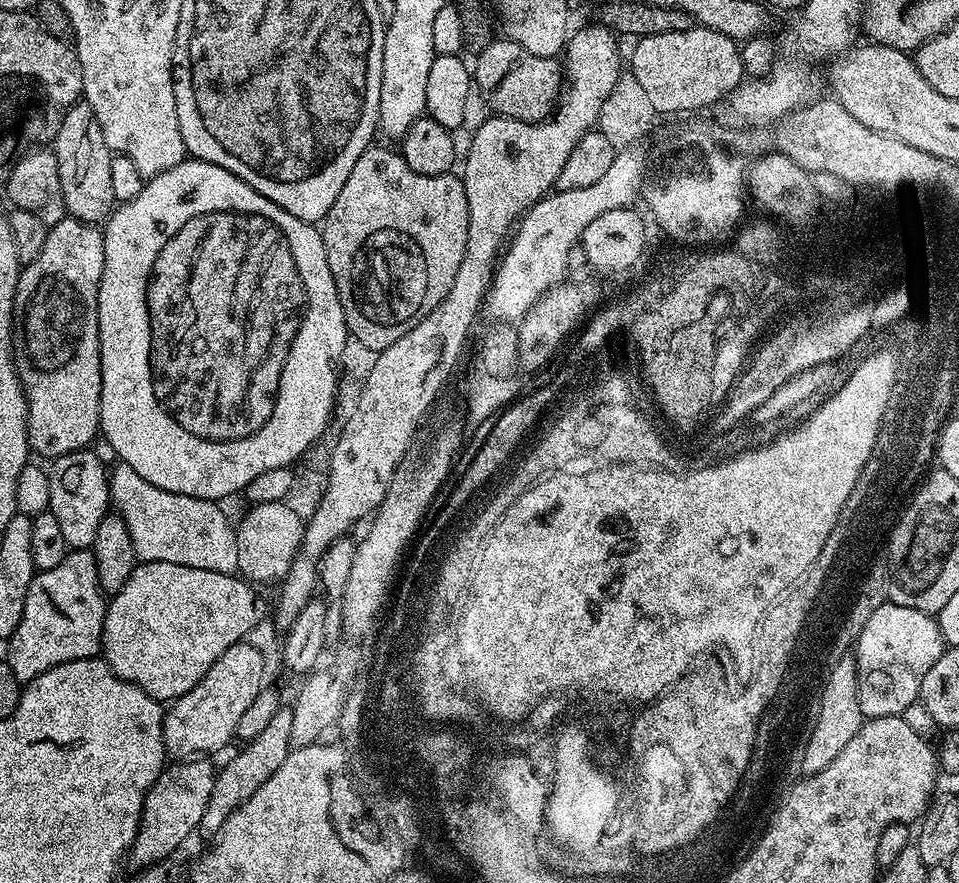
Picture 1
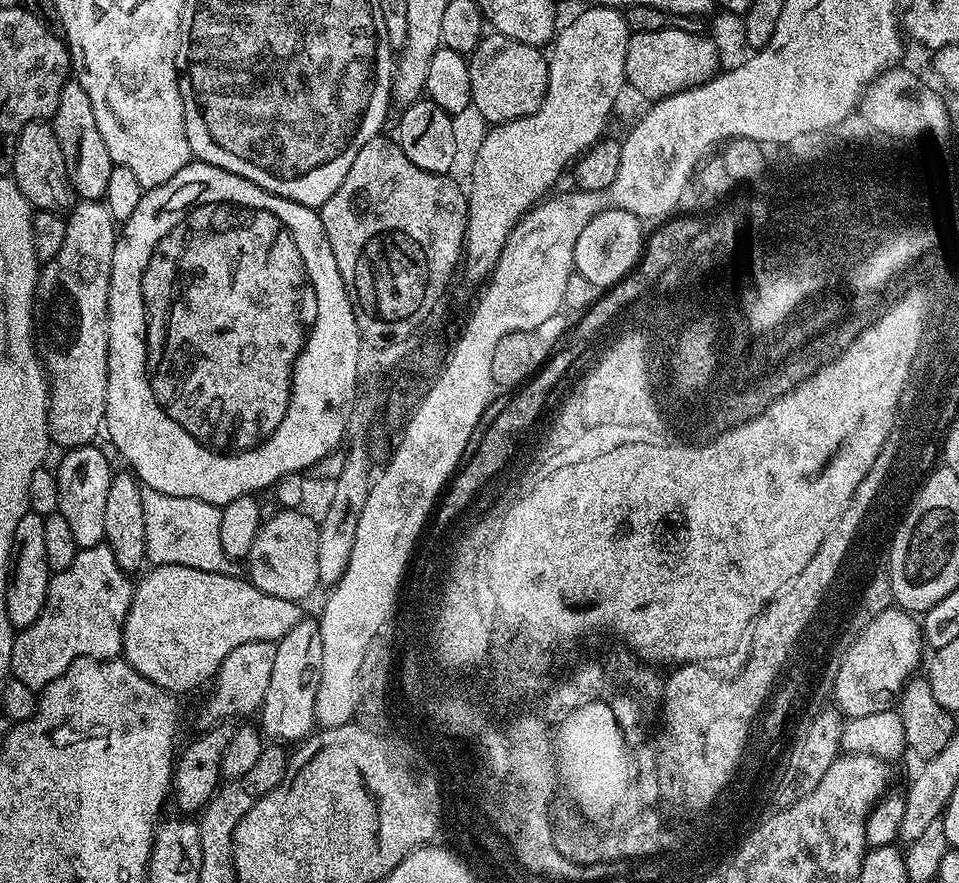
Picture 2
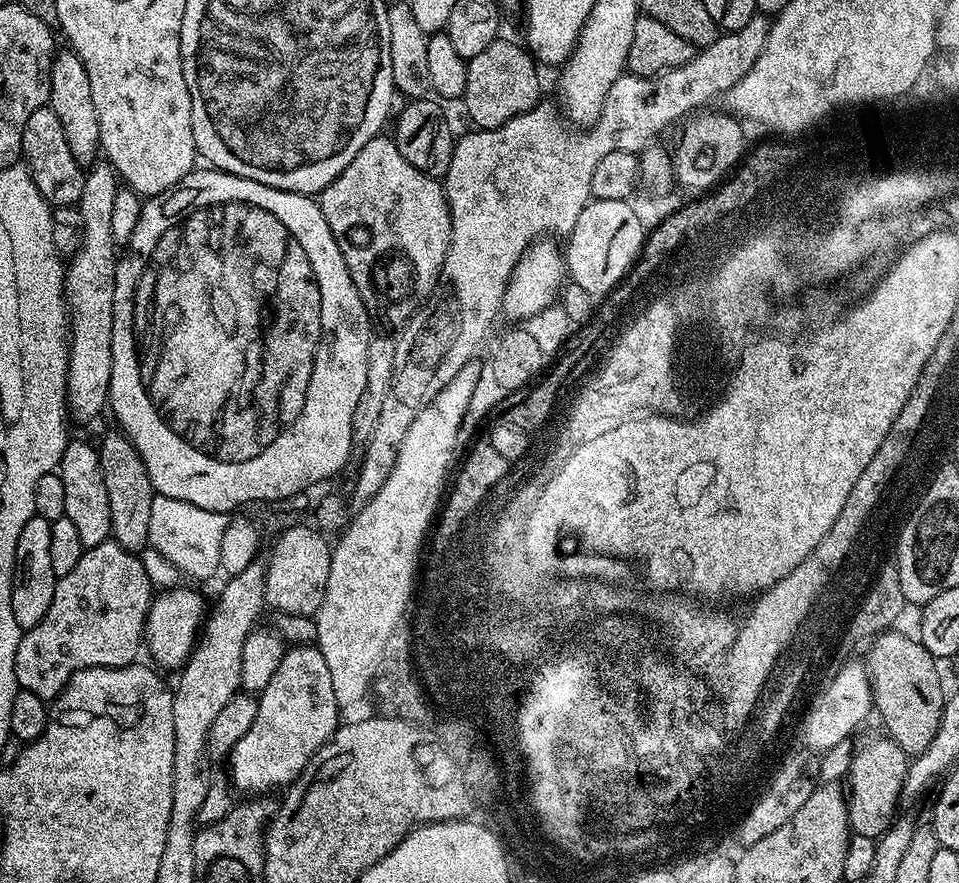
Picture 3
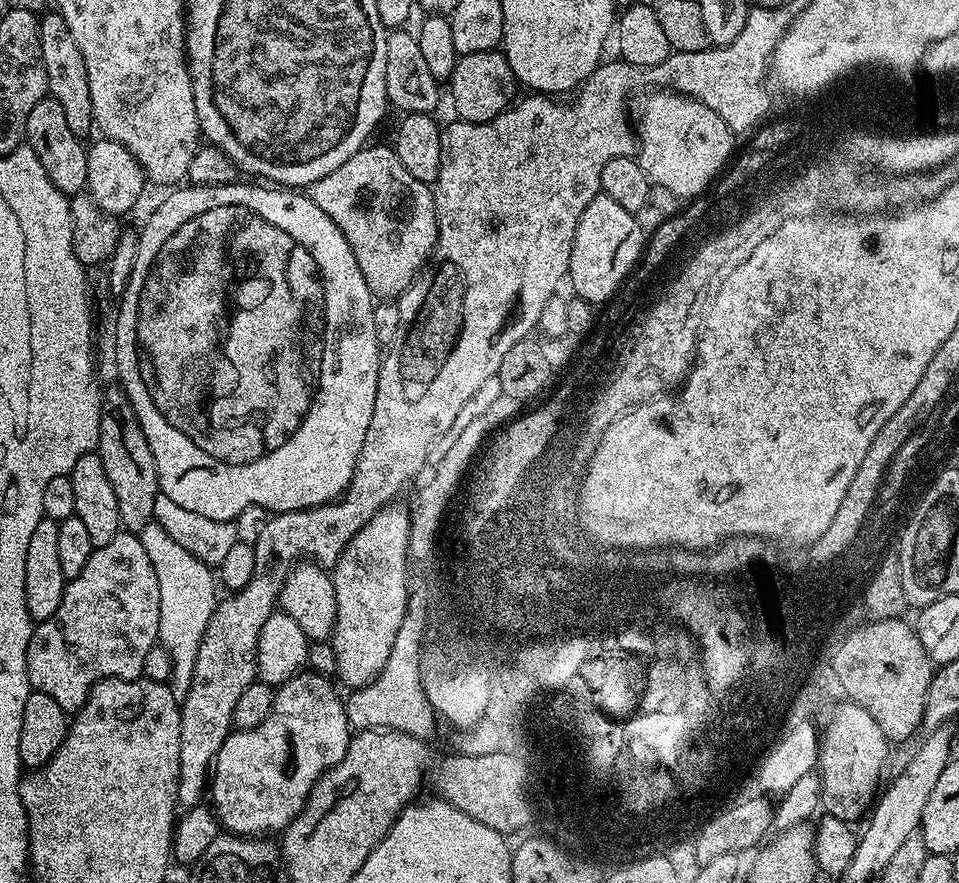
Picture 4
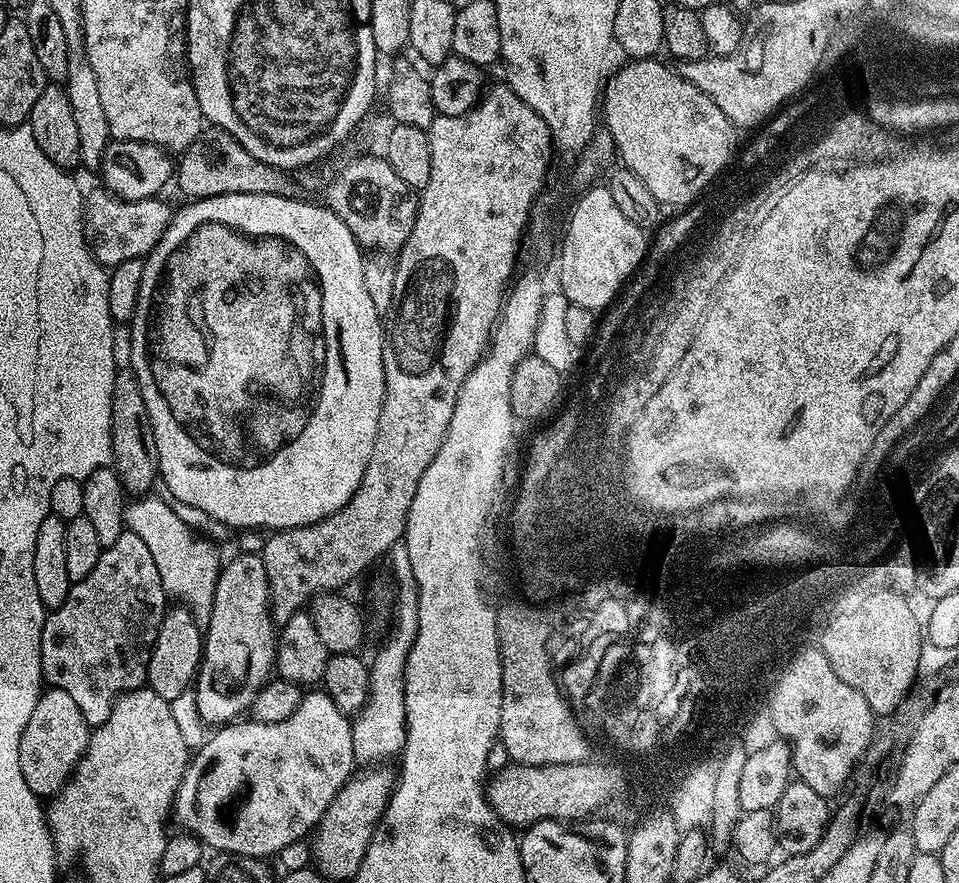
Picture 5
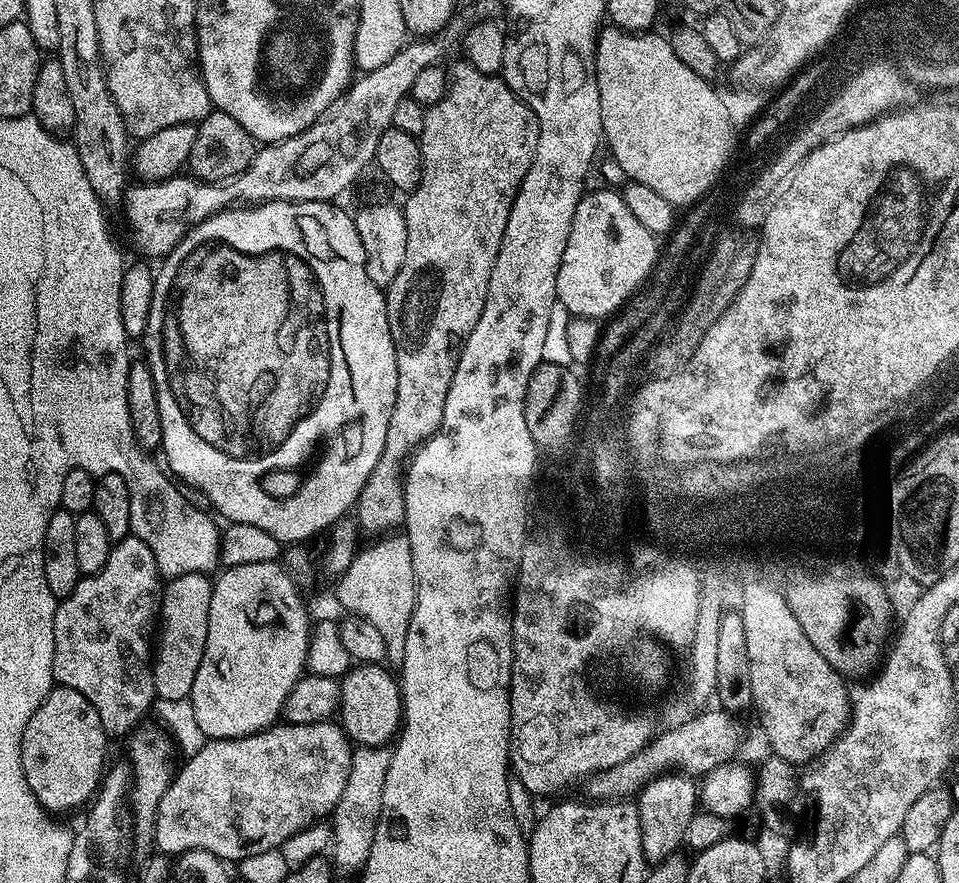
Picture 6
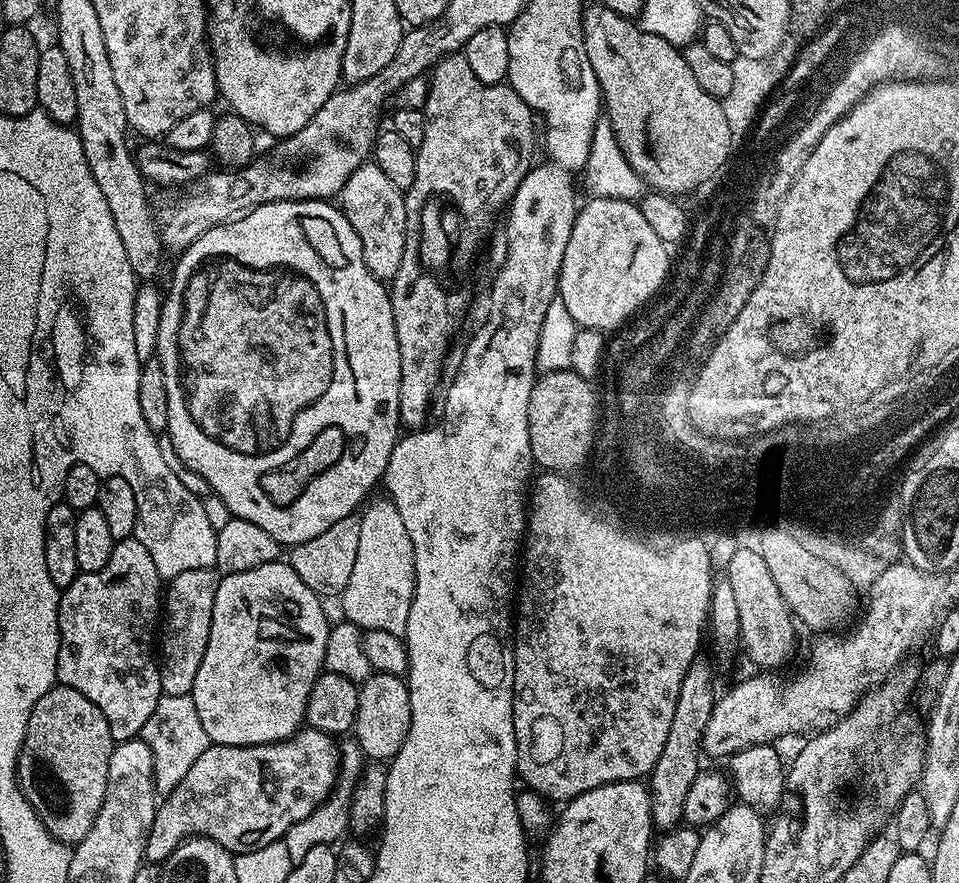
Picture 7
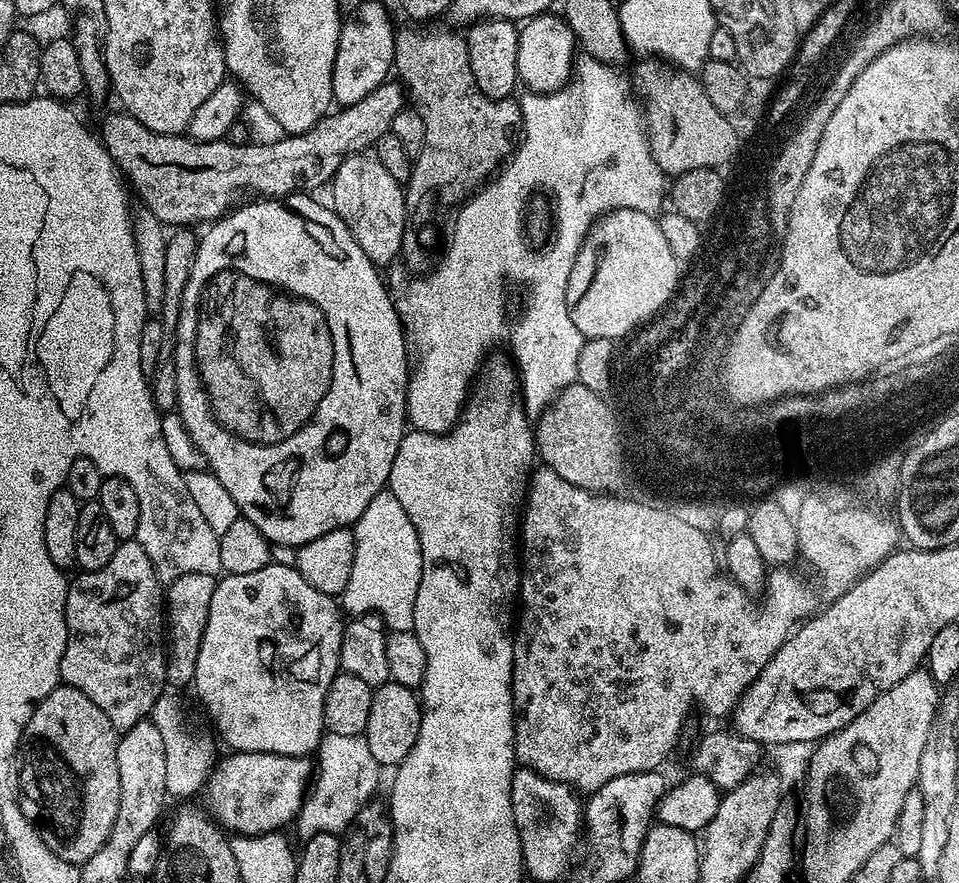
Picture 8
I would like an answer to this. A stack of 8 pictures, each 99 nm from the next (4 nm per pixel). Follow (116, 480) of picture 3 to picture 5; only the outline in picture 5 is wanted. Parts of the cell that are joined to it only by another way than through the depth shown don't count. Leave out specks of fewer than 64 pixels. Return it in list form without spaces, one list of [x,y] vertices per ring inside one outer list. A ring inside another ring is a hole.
[[[117,367],[114,378],[114,398],[112,399],[112,464],[124,491],[128,494],[148,494],[152,483],[157,483],[160,463],[158,462],[158,446],[154,442],[154,430],[150,426],[150,414],[146,414],[146,401],[142,398],[142,386],[138,386],[138,378],[131,367]]]

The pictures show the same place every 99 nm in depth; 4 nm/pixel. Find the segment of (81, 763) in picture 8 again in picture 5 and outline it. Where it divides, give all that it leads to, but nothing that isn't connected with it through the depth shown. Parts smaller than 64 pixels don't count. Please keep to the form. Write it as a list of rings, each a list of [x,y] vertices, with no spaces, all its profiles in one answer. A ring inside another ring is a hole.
[[[45,687],[38,698],[38,706],[34,706],[20,735],[18,766],[22,766],[22,778],[26,778],[26,786],[30,786],[30,790],[34,790],[34,794],[41,798],[55,796],[60,787],[72,779],[76,763],[88,750],[89,735],[86,718],[82,710],[78,710],[74,698],[70,698],[66,690]]]

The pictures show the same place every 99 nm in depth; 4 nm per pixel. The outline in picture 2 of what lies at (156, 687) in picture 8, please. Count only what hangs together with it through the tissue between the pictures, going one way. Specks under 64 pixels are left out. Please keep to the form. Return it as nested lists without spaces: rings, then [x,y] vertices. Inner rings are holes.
[[[108,544],[79,549],[66,570],[51,573],[42,614],[33,624],[15,633],[11,679],[33,690],[43,690],[78,658],[117,659],[122,652],[122,634],[133,587],[133,577],[114,562],[114,552]]]

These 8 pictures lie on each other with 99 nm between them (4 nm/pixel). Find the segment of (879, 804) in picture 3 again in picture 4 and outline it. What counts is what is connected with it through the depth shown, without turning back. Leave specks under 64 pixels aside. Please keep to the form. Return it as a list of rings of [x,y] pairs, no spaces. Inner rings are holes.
[[[844,702],[831,713],[819,737],[818,773],[823,795],[828,798],[836,795],[840,799],[838,812],[845,821],[852,822],[855,816],[864,811],[865,815],[873,807],[881,787],[880,775],[884,768],[886,772],[889,760],[890,741],[865,708],[857,703]]]

